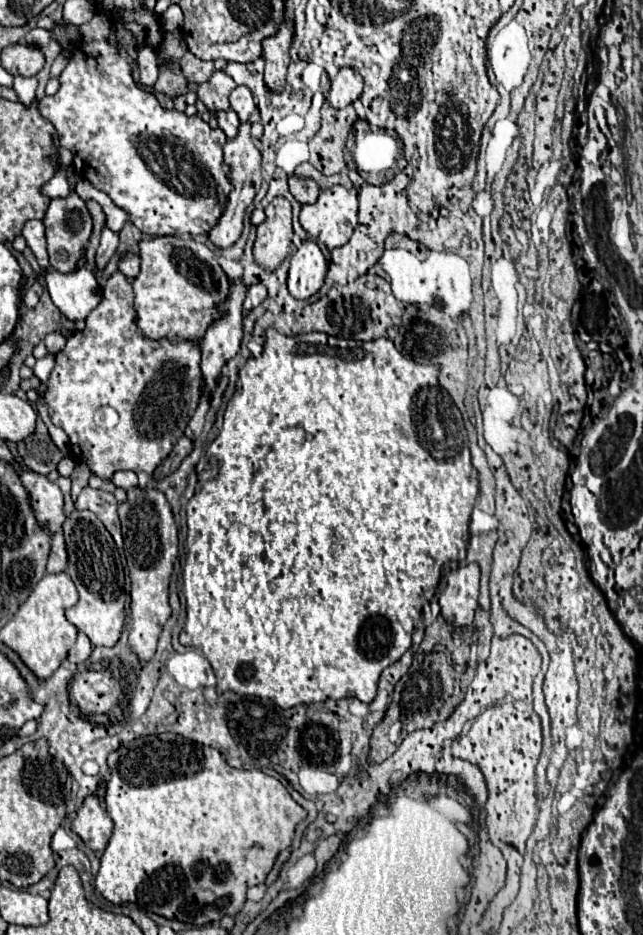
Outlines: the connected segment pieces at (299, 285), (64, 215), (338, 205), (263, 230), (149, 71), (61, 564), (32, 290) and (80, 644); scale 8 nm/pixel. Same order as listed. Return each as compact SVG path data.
M304 241L290 259L288 291L296 299L310 299L324 285L328 261L318 243Z
M72 189L66 199L54 199L46 211L44 217L46 227L46 241L48 241L48 255L50 265L58 269L60 273L70 273L76 267L76 261L84 253L90 233L92 233L92 217L86 209L86 203L78 197L78 193Z
M334 185L334 187L326 189L326 191L322 191L316 203L302 205L300 225L314 239L324 243L328 247L328 251L332 251L336 247L342 247L344 243L350 241L352 231L358 225L358 197L356 197L356 191L350 191L350 189L342 187L342 185Z
M274 197L266 207L266 221L256 227L254 261L264 271L274 271L292 247L292 207L284 197Z
M142 47L138 51L138 69L140 69L140 83L152 87L158 79L158 55L156 51Z
M56 533L52 537L52 549L48 557L48 573L58 573L58 571L66 571L66 547L62 533Z
M36 282L30 288L28 288L23 295L23 302L28 307L34 307L39 301L39 298L43 292L41 285Z
M78 633L78 641L76 641L76 645L70 649L70 653L68 653L68 661L70 663L84 663L88 657L90 657L90 653L92 653L92 643L90 643L90 639L84 635L84 633Z

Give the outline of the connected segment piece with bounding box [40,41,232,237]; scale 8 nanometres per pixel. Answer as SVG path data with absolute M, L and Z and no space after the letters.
M94 41L94 43L88 43L88 45L78 47L72 53L70 63L66 65L66 69L60 75L60 89L58 89L58 93L52 95L52 97L40 99L40 113L42 113L42 117L46 117L48 121L54 123L54 127L58 131L60 145L72 151L72 155L74 155L74 171L80 177L86 177L96 189L108 193L110 199L120 209L128 211L130 213L130 221L142 233L146 233L146 235L158 235L158 237L162 237L162 235L180 235L180 237L184 237L184 235L198 235L198 233L208 233L214 227L214 223L218 221L218 217L222 213L222 207L226 203L226 195L232 191L232 185L226 179L228 165L224 163L224 157L222 157L222 147L226 143L224 131L222 129L210 129L210 125L204 123L198 115L188 117L186 113L180 113L176 109L162 109L160 103L158 103L158 99L154 97L154 93L140 89L136 85L136 81L132 79L130 57L128 57L128 53L122 47L114 47L108 41Z

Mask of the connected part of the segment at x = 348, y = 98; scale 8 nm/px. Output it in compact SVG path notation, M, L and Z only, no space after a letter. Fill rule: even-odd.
M340 69L338 75L332 79L330 85L330 95L328 95L328 103L336 109L344 109L350 103L354 103L360 95L362 95L362 75L354 69Z

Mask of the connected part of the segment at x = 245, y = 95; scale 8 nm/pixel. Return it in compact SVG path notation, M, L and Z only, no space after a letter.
M238 85L232 93L230 93L230 105L232 109L236 111L236 115L240 117L240 121L248 121L250 115L254 113L256 109L256 103L254 103L254 97L252 97L252 91L244 85Z

